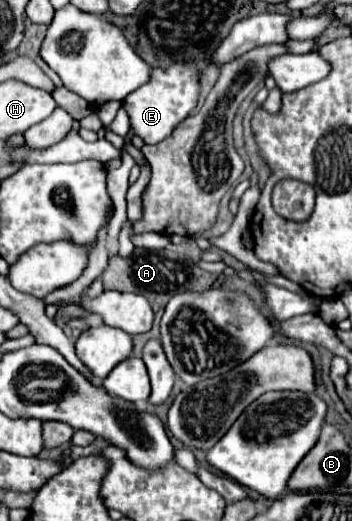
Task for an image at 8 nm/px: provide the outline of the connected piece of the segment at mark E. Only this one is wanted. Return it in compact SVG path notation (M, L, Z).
M174 63L170 69L154 69L150 81L133 91L124 99L122 106L130 117L133 131L144 140L144 143L160 143L174 127L190 115L196 107L198 91L200 91L200 75L194 67L186 67L186 63Z

